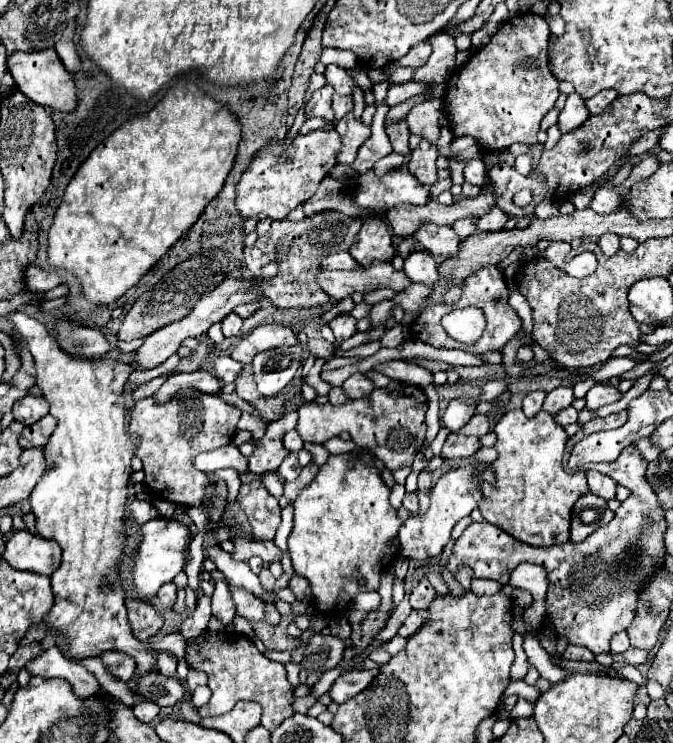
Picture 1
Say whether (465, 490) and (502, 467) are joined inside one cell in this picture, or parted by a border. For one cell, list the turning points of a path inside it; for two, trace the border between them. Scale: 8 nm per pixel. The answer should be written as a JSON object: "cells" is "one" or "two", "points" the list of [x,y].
{"cells":"two","points":[[480,479],[482,479],[483,481],[494,482],[494,475],[489,465]]}

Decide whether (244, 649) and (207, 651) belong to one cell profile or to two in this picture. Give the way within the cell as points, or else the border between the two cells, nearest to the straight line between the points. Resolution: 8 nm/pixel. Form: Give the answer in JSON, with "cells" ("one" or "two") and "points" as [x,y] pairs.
{"cells":"one","points":[[225,654]]}

